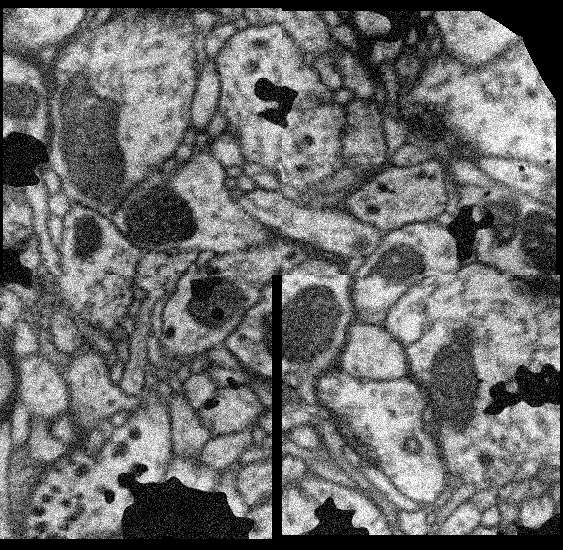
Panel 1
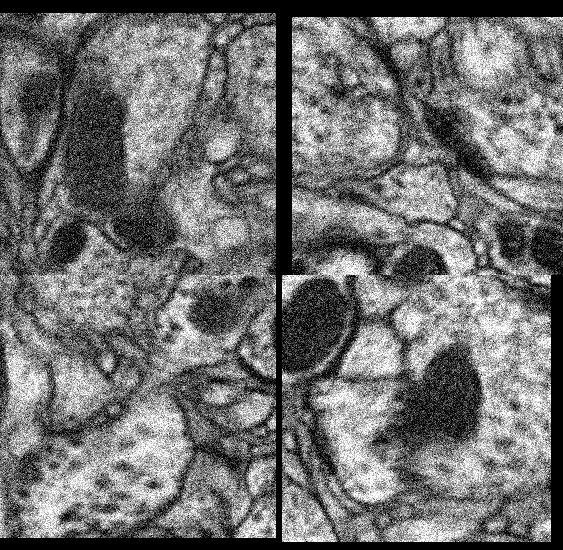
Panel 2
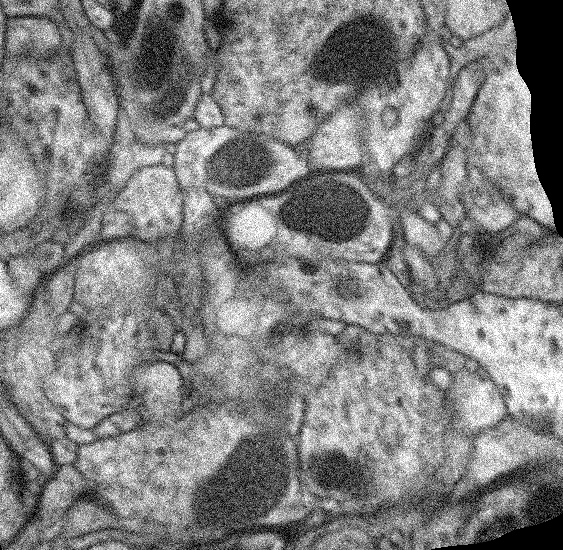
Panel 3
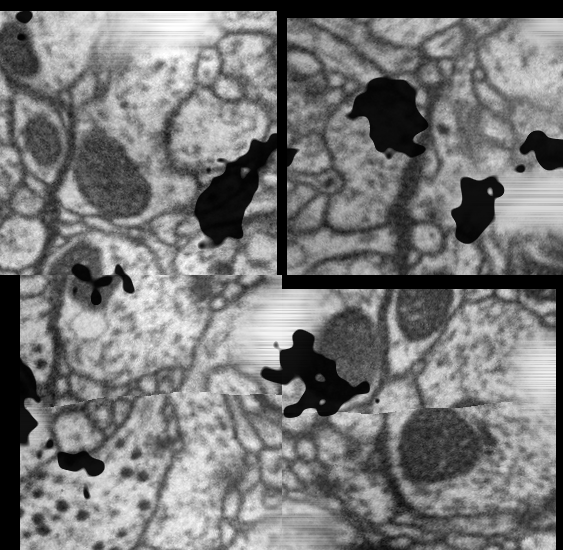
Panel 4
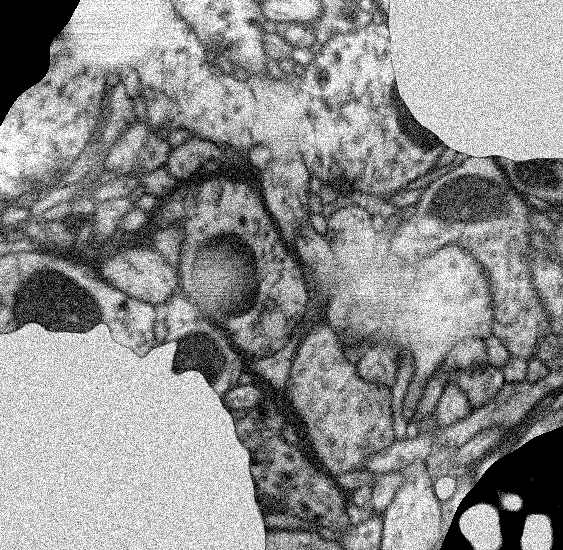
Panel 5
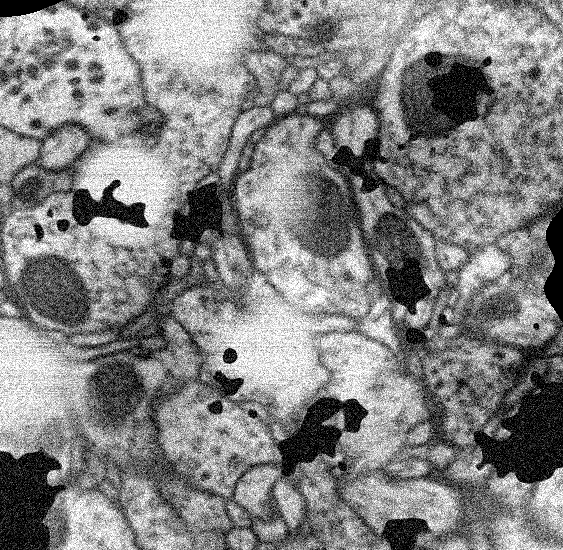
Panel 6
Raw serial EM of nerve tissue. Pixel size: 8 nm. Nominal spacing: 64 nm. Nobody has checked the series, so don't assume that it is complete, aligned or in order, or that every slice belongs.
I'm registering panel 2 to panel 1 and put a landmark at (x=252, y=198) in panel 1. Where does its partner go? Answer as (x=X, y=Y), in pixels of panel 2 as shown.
(x=239, y=192)

